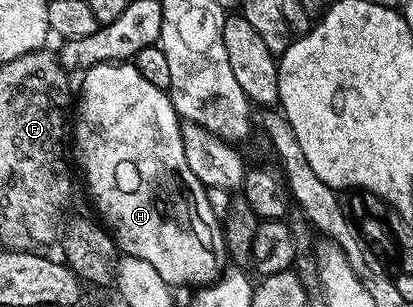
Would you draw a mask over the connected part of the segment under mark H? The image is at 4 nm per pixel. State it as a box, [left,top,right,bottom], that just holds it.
[72,62,228,288]

